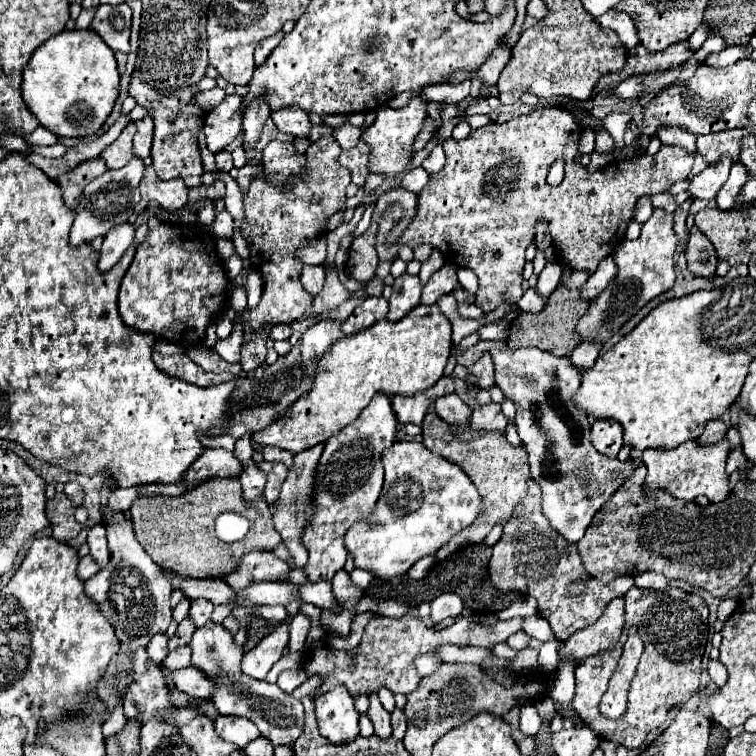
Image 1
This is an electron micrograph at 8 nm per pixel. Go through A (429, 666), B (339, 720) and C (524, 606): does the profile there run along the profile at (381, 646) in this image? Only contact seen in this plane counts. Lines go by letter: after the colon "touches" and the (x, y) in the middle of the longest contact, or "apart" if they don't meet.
A: touches (414, 665)
B: touches (335, 687)
C: touches (512, 617)

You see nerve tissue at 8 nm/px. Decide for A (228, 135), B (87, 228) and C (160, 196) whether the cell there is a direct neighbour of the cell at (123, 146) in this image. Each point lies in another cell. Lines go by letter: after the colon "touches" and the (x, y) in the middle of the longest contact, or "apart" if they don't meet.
A: apart
B: touches (122, 165)
C: apart

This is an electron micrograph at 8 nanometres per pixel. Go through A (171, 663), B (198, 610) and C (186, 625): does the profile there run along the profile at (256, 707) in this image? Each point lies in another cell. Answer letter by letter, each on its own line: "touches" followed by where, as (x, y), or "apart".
A: touches (190, 653)
B: touches (204, 624)
C: touches (192, 635)

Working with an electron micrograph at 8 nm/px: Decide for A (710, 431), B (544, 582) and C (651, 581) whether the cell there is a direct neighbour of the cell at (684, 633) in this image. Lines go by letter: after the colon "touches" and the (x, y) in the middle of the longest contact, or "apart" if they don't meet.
A: apart
B: touches (628, 589)
C: touches (656, 590)

